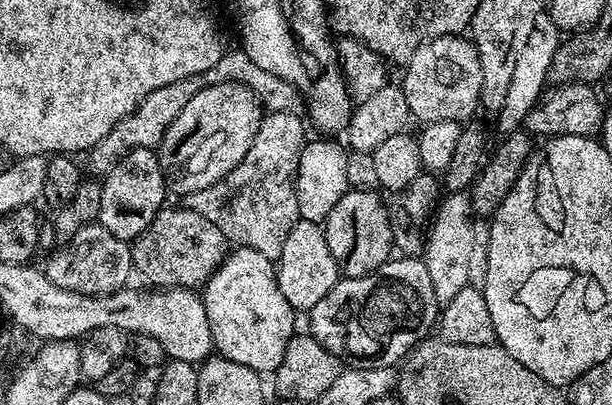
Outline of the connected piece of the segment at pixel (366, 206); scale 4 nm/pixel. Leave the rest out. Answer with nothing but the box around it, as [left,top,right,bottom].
[323,189,394,277]

